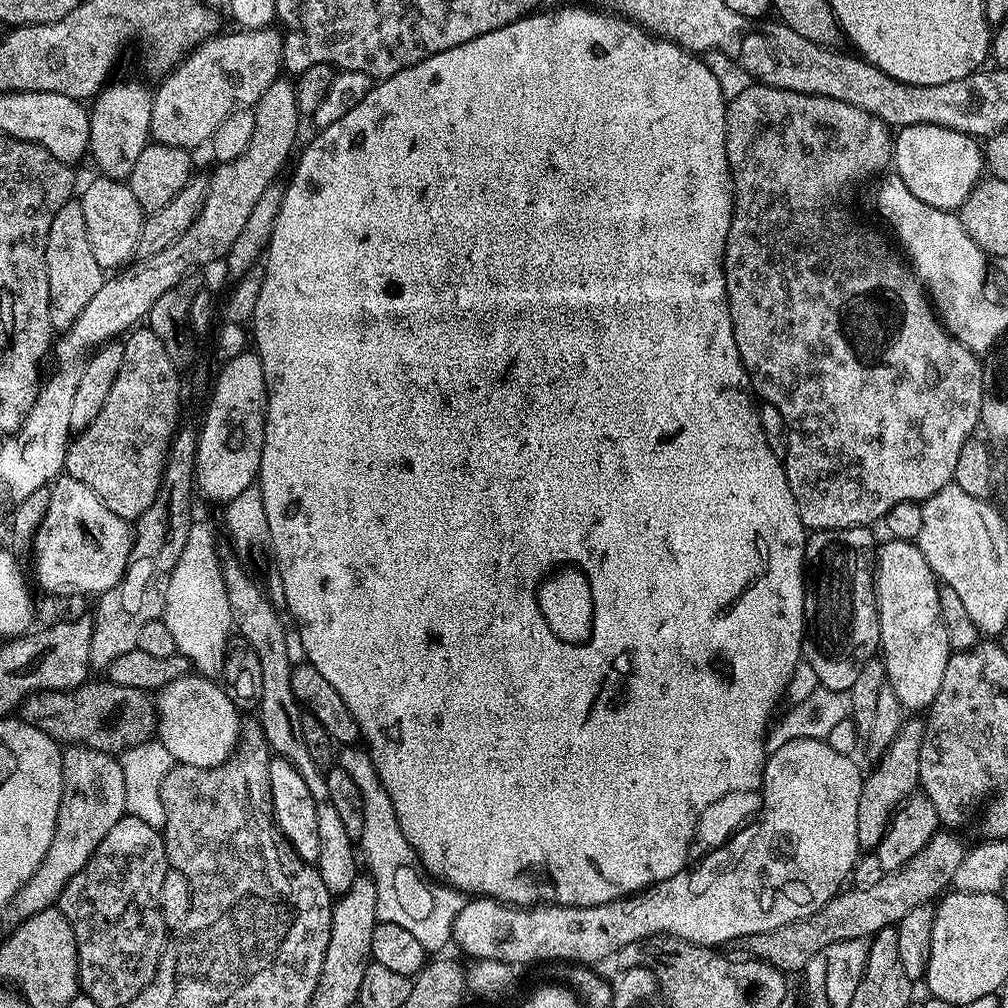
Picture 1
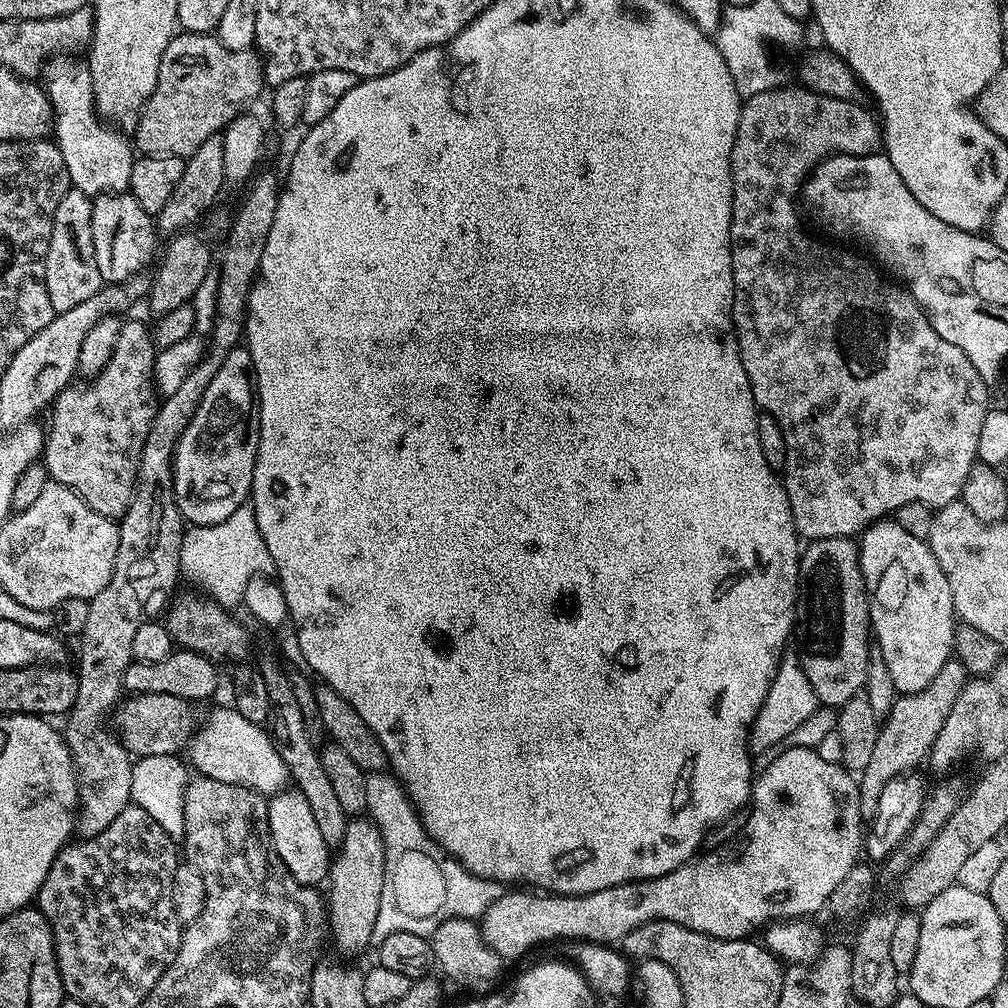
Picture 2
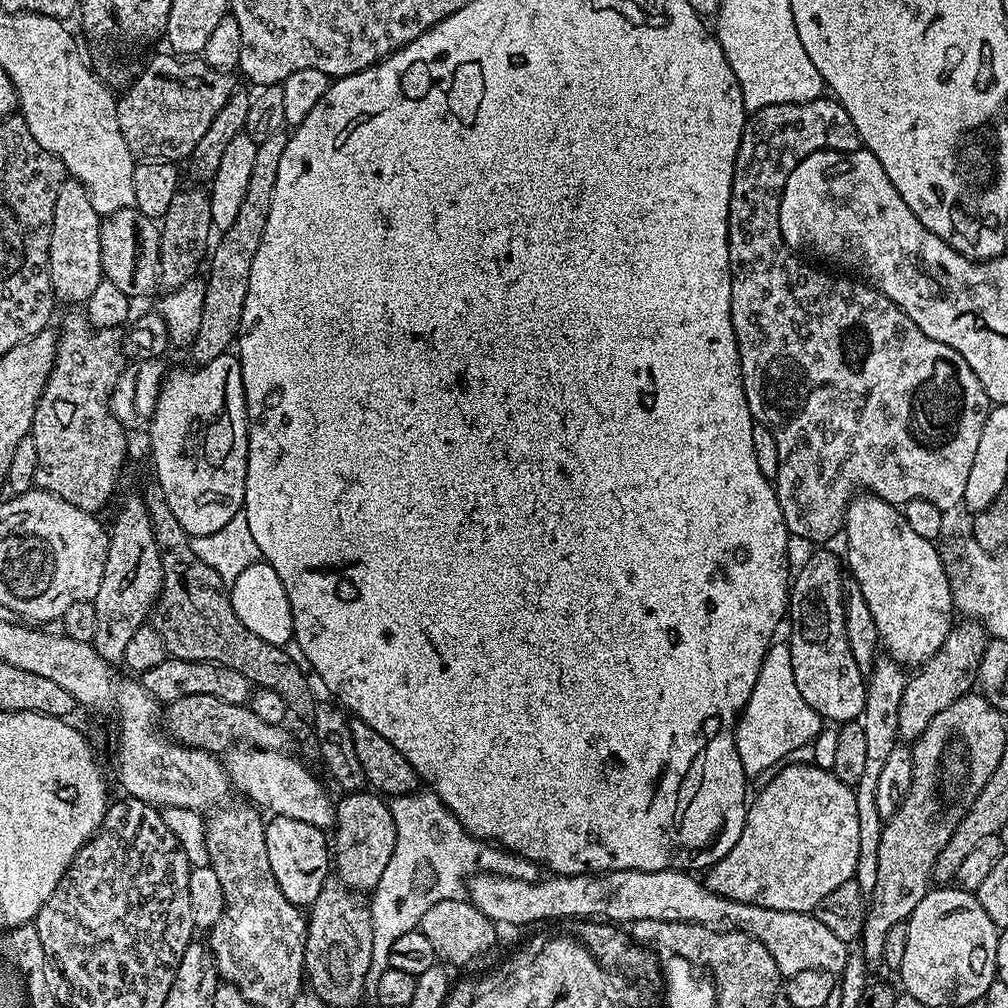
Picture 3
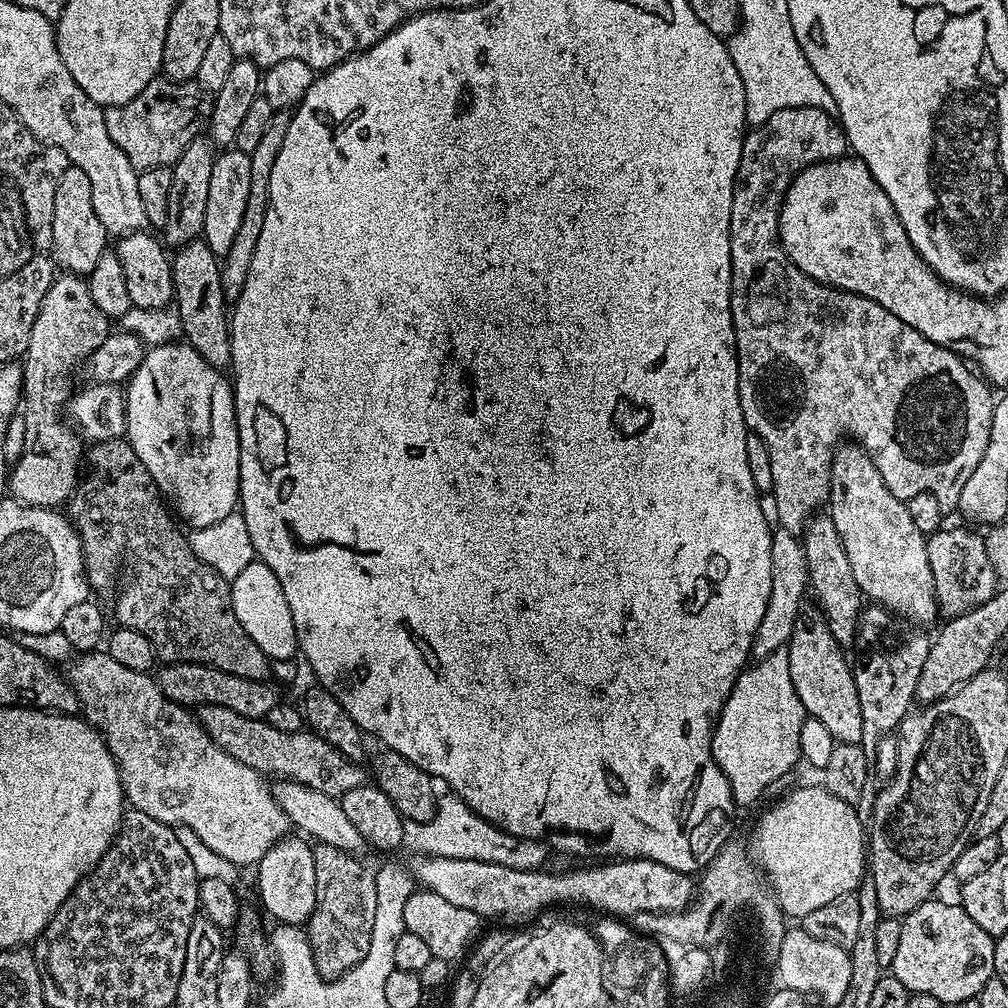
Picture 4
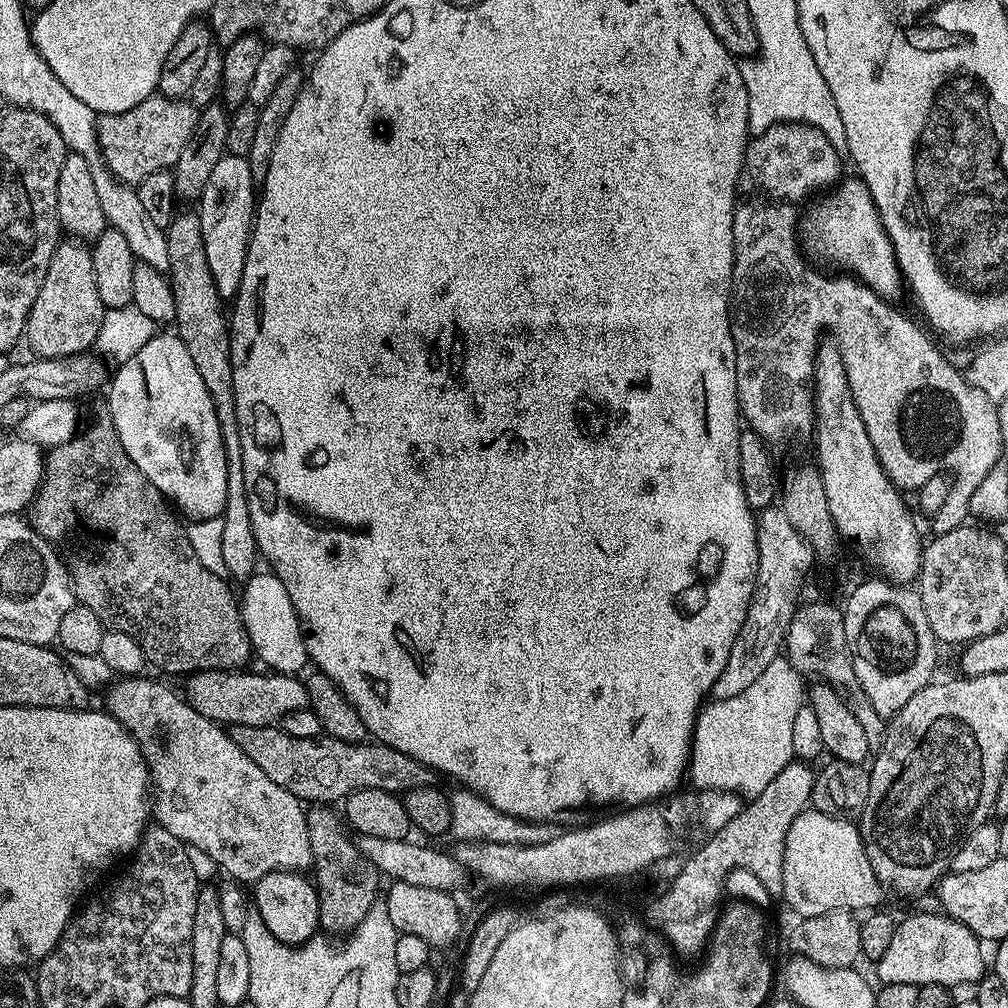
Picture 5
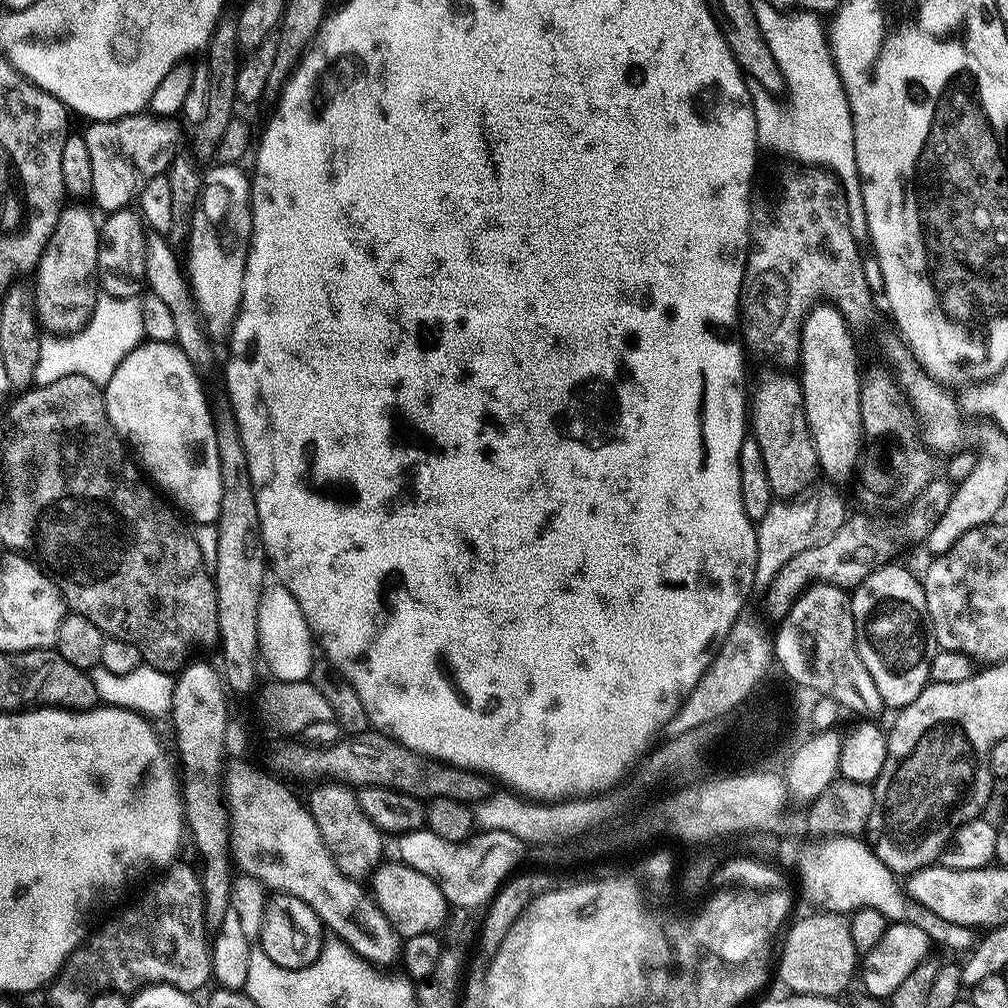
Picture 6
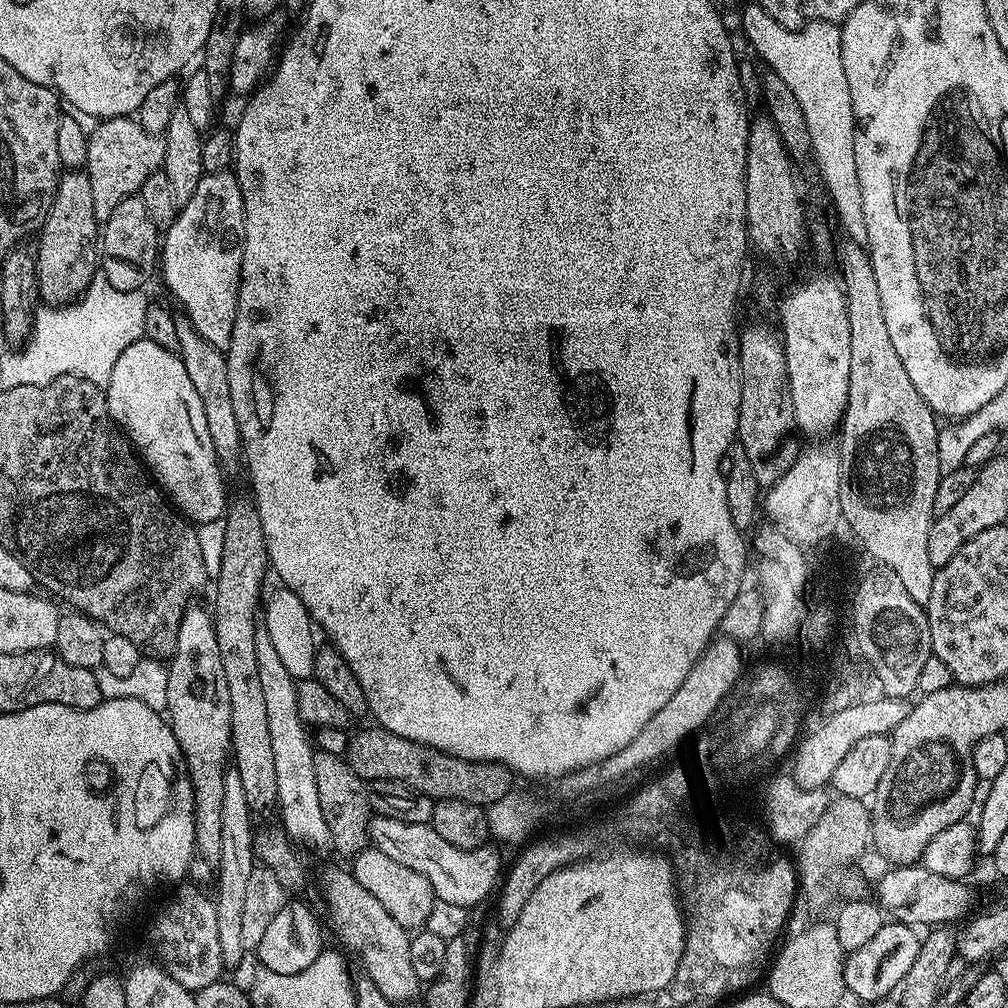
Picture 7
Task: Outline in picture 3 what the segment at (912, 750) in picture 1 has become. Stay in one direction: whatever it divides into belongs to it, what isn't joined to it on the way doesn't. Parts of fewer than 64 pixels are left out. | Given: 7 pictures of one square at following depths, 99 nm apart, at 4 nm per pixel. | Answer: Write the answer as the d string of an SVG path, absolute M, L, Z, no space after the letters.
M959 621L953 625L946 641L938 648L938 653L909 675L906 690L902 690L902 702L898 702L898 730L901 741L916 741L924 733L926 726L934 722L934 717L946 710L946 706L969 695L977 687L981 658L987 641L987 632L979 621Z

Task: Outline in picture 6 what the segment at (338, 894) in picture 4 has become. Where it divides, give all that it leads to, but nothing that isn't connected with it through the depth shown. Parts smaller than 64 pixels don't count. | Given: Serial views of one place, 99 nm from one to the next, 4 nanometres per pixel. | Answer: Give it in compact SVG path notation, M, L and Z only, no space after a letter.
M320 782L313 788L316 789L306 796L306 807L318 826L322 842L332 851L338 870L351 880L367 881L382 863L385 837L362 814L356 792L349 785Z

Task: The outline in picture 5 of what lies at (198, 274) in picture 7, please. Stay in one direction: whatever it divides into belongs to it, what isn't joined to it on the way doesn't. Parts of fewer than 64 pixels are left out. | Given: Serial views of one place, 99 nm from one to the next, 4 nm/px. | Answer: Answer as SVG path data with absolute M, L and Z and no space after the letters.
M225 154L218 166L214 166L198 201L202 242L206 242L206 262L210 264L210 274L214 276L214 286L221 301L231 301L240 291L257 203L258 192L252 183L247 159Z

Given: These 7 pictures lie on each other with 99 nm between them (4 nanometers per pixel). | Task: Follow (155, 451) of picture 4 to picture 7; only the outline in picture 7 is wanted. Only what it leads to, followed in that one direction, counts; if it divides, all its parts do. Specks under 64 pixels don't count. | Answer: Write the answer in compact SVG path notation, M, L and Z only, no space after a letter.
M135 340L130 346L126 346L126 350L122 350L122 358L114 362L106 395L108 412L112 419L130 441L139 459L154 477L155 483L166 493L167 499L193 525L199 526L221 519L226 512L224 480L220 477L222 468L216 458L214 442L210 442L210 430L206 414L202 414L202 402L198 399L198 393L194 390L189 376L186 375L186 366L181 362L179 355L149 340Z

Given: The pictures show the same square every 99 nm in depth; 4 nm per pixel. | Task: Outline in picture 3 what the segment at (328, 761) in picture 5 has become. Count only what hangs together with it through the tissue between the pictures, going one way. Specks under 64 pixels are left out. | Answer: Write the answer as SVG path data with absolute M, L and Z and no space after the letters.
M190 694L171 701L163 709L162 728L175 743L213 754L224 754L237 746L288 752L292 744L292 736L284 724L262 722L248 704L222 702L214 694Z

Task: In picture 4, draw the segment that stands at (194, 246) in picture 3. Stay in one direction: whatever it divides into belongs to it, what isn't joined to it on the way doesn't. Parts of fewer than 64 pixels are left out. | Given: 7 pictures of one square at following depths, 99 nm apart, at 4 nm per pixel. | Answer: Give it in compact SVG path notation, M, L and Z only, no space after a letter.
M207 135L193 138L190 146L171 165L170 211L166 214L166 226L162 229L162 240L169 249L175 250L192 240L199 240L204 234L206 222L206 197L210 195L210 170L214 170L218 152Z

